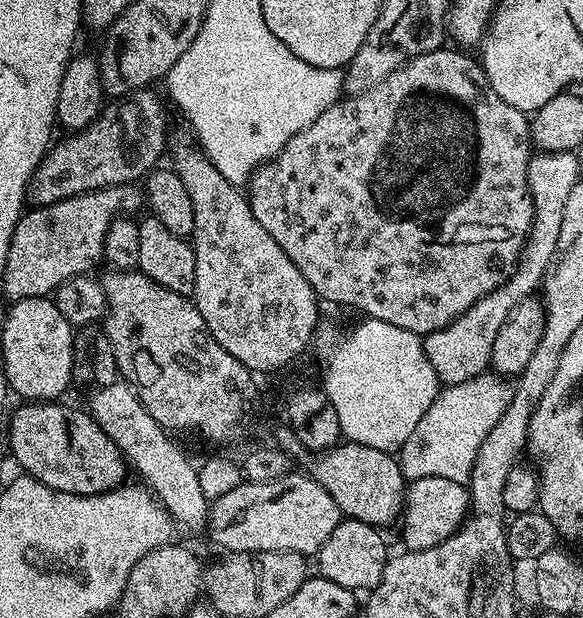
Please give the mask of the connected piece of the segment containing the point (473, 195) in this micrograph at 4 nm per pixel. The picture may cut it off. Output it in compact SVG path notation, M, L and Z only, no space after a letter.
M459 48L447 49L419 54L389 72L381 84L369 87L364 94L353 94L332 103L328 110L317 116L317 120L313 120L313 124L309 124L309 128L301 128L301 132L297 132L297 136L285 144L276 158L270 158L256 168L249 179L249 201L253 216L257 216L261 228L265 228L265 232L269 232L273 240L281 244L289 260L301 268L301 276L309 280L313 292L324 303L336 302L339 306L360 310L360 315L385 320L385 324L397 324L397 328L405 328L420 336L445 328L457 320L457 316L477 304L477 300L511 279L535 215L531 189L527 187L527 169L533 153L528 115L513 108L513 104L505 104L505 100L493 92L482 65L467 55L470 53Z

